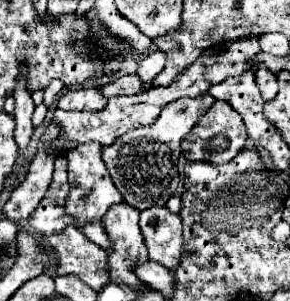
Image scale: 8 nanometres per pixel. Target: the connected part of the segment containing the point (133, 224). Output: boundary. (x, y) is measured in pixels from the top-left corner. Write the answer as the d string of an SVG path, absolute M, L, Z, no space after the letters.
M127 203L113 205L103 217L103 225L113 243L107 253L111 279L139 285L141 281L131 275L131 267L139 263L139 259L147 259L145 239L139 229L139 211Z

